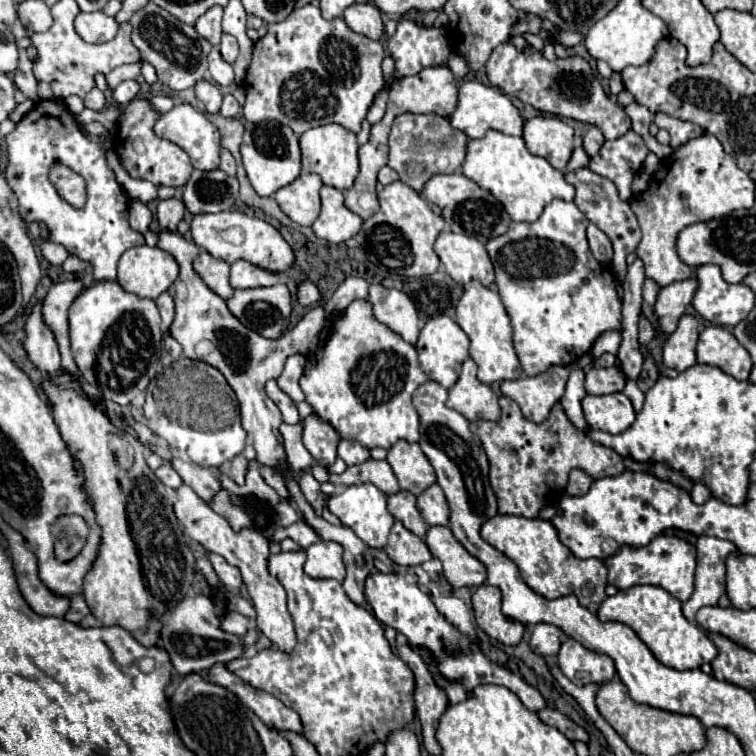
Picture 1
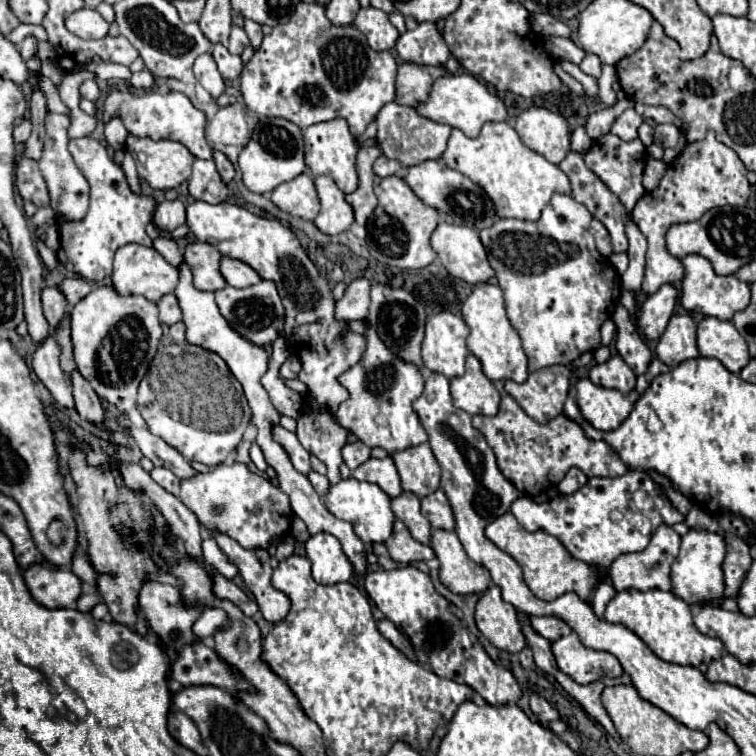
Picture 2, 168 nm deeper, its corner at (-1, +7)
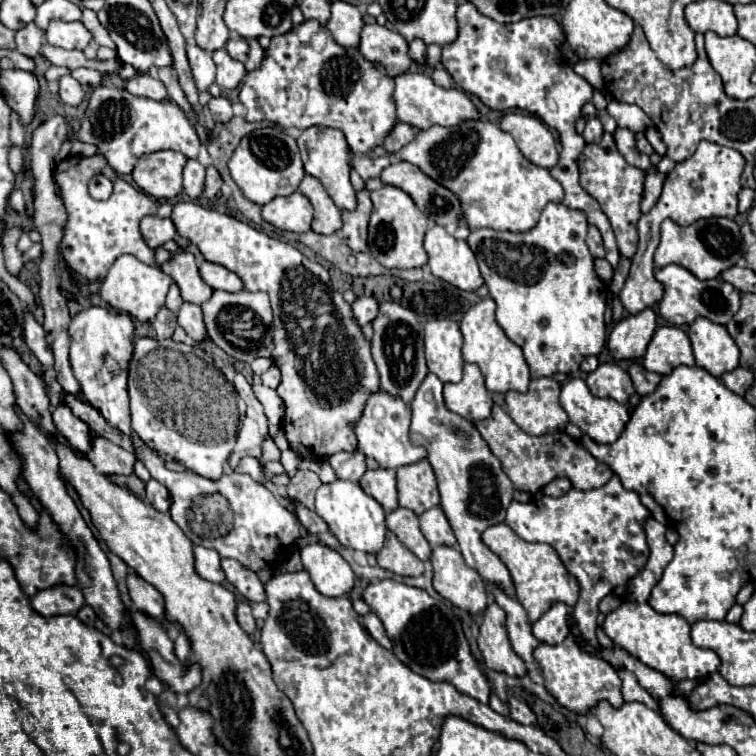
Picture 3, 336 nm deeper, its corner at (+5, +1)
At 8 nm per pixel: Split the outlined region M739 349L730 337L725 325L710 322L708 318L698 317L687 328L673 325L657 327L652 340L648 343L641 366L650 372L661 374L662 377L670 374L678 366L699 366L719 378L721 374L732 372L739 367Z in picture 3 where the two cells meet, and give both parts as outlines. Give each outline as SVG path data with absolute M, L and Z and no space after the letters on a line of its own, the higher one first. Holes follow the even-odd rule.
M698 317L686 328L692 345L695 366L712 376L732 372L739 367L739 349L725 325Z
M673 325L657 327L640 363L646 370L661 374L662 377L678 366L695 366L686 328Z

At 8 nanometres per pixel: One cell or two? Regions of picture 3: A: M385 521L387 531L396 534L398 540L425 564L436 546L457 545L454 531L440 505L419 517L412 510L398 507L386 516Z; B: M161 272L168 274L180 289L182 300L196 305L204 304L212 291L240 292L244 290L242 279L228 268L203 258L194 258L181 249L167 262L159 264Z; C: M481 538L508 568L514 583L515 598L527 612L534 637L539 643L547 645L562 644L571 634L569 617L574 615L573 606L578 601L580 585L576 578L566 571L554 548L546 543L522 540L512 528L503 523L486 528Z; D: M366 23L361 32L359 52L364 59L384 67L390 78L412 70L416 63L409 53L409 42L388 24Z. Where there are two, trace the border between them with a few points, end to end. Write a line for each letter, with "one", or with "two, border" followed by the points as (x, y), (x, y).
A: two, border (419, 517), (419, 529), (433, 548)
B: two, border (198, 259), (196, 265), (199, 275), (213, 290)
C: two, border (572, 606), (563, 601), (556, 601), (531, 625)
D: one

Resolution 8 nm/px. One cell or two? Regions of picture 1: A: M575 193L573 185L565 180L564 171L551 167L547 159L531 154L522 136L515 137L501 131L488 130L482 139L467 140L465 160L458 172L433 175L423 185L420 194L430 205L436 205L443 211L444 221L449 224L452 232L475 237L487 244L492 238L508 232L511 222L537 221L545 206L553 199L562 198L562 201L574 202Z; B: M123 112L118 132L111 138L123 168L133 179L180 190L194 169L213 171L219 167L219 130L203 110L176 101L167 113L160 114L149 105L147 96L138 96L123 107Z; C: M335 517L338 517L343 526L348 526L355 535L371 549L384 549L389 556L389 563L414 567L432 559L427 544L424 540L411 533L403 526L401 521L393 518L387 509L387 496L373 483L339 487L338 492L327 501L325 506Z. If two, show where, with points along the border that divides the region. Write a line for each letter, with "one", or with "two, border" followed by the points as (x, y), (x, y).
A: two, border (459, 171), (487, 190), (500, 203), (511, 221)
B: two, border (160, 114), (152, 124), (152, 130), (161, 138), (174, 142), (188, 156), (194, 168)
C: two, border (395, 519), (388, 534), (384, 548)

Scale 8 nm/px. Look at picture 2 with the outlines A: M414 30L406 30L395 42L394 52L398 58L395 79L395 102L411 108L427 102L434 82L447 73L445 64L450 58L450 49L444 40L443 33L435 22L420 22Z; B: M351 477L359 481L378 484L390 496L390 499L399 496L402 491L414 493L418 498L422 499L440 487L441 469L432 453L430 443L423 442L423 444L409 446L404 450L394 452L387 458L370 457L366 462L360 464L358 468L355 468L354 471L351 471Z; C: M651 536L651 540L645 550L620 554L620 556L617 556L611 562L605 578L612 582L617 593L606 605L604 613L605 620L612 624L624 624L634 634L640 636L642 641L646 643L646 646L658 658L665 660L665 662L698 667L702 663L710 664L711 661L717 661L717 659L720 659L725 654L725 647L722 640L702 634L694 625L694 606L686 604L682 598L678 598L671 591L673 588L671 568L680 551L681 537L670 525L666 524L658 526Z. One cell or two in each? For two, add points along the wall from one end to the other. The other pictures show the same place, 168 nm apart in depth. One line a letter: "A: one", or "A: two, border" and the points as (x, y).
A: two, border (398, 62), (421, 64), (444, 66)
B: two, border (391, 455), (390, 457), (399, 475), (400, 485), (403, 490)
C: two, border (670, 591), (655, 587), (645, 590), (630, 587), (617, 592)

